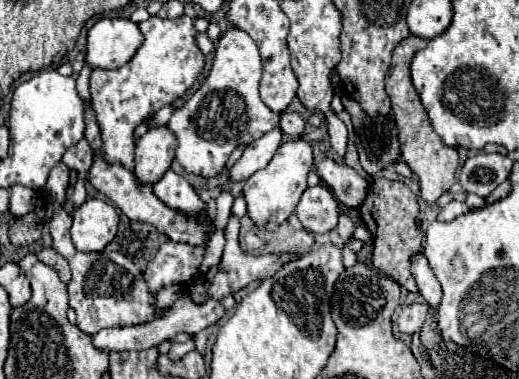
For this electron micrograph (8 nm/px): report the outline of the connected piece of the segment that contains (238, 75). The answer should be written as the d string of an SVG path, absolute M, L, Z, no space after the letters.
M240 28L226 30L216 44L208 78L184 102L184 106L174 110L166 124L178 140L176 158L188 174L204 178L222 174L238 144L250 144L278 126L278 114L274 114L258 94L260 72L260 52L250 34Z

